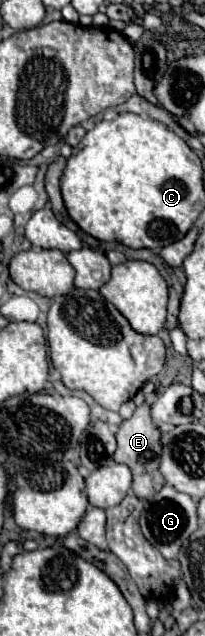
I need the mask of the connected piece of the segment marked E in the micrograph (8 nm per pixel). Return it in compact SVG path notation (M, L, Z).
M139 405L135 413L123 421L117 429L117 451L113 459L117 463L125 463L133 473L133 493L139 499L151 499L165 483L163 475L159 473L159 455L161 455L161 443L159 443L159 429L153 425L149 415L149 405Z

